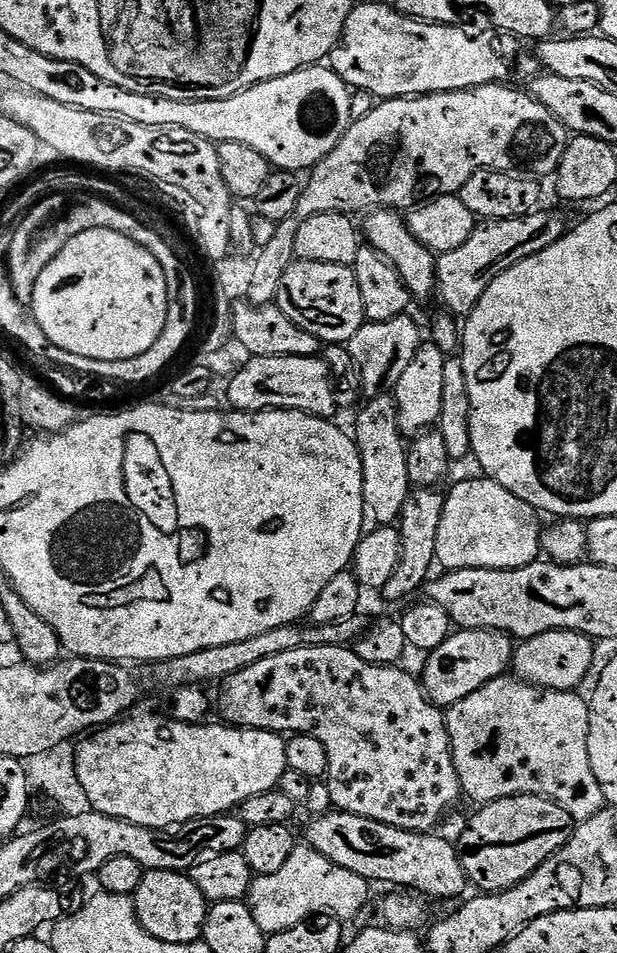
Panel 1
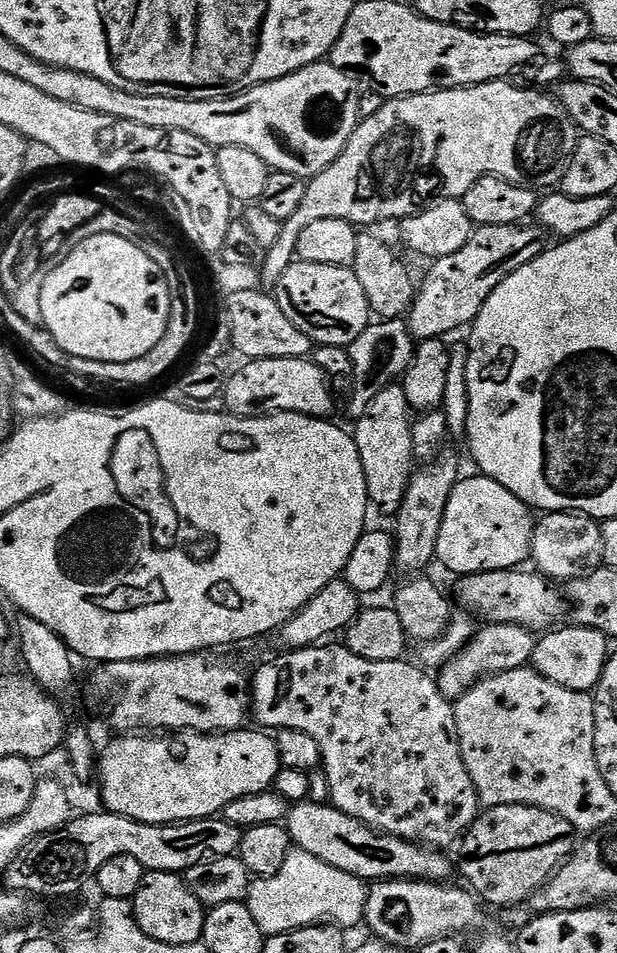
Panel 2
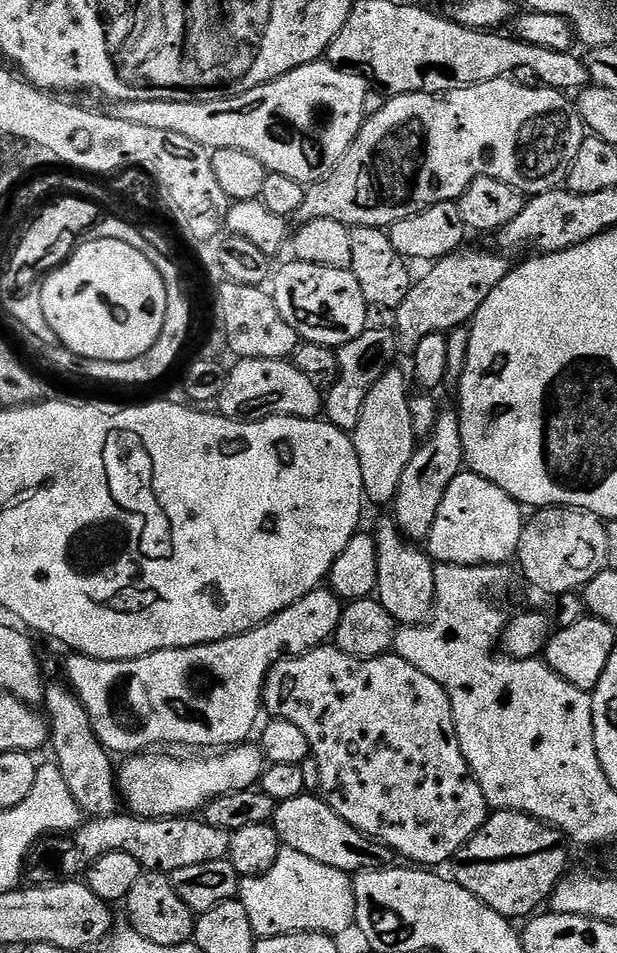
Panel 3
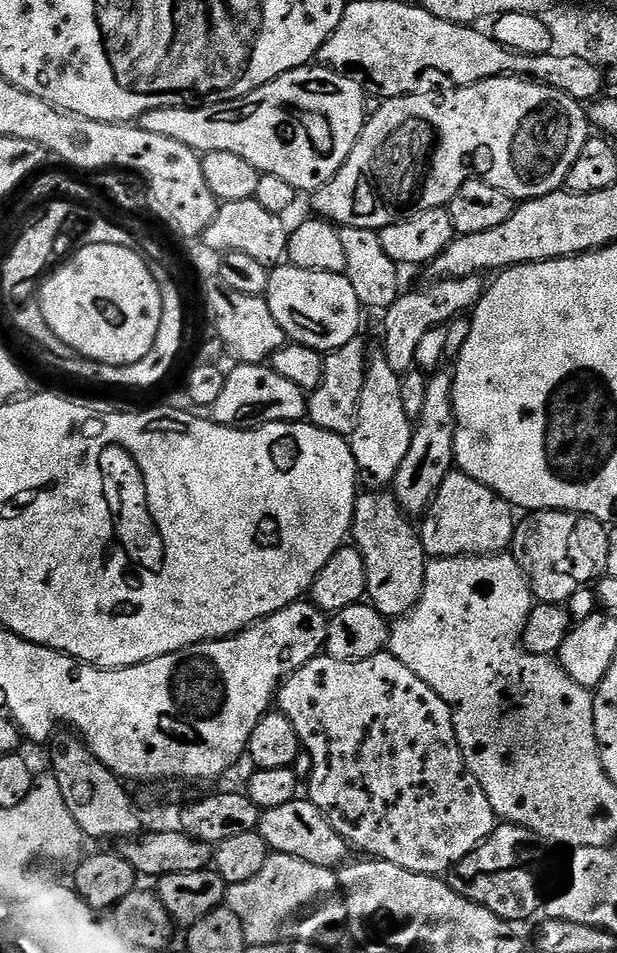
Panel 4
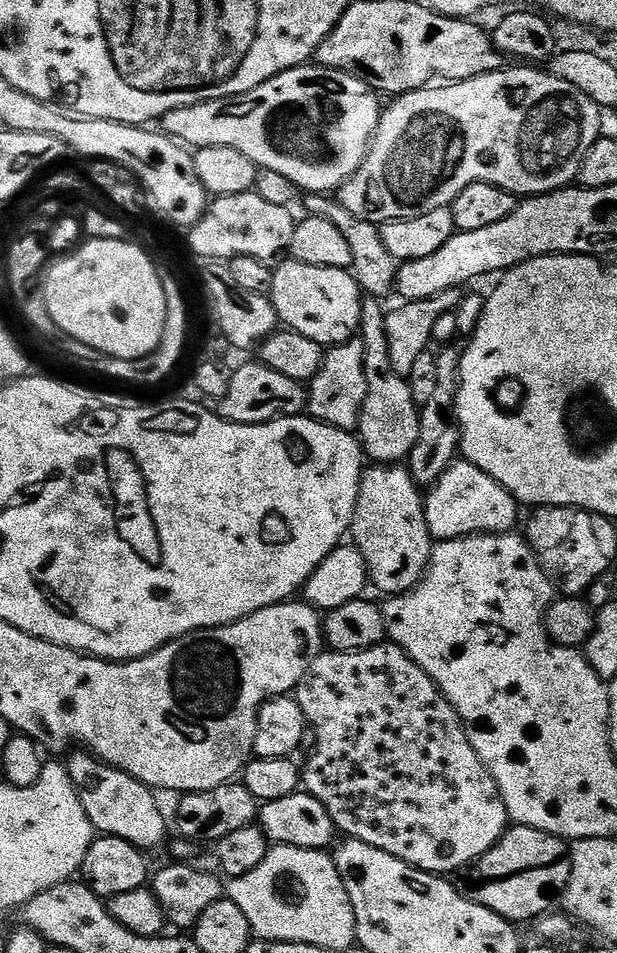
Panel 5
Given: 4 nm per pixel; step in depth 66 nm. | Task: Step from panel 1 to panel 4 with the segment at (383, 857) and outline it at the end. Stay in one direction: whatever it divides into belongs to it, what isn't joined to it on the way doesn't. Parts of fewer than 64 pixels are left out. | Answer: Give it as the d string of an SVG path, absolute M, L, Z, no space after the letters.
M307 798L291 800L286 802L286 806L263 809L258 831L273 853L290 854L323 868L335 869L345 859L343 856L350 851L348 841L336 832L322 810L318 810L318 806L314 806Z

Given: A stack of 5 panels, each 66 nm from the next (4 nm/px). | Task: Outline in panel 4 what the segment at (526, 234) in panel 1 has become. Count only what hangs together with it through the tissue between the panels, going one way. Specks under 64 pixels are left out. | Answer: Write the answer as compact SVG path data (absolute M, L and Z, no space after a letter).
M479 275L450 276L436 278L425 288L416 288L413 292L405 291L383 313L384 316L384 348L382 354L390 362L390 366L401 374L413 371L418 354L418 342L422 342L422 334L447 325L458 316L471 313L476 307L486 287Z

